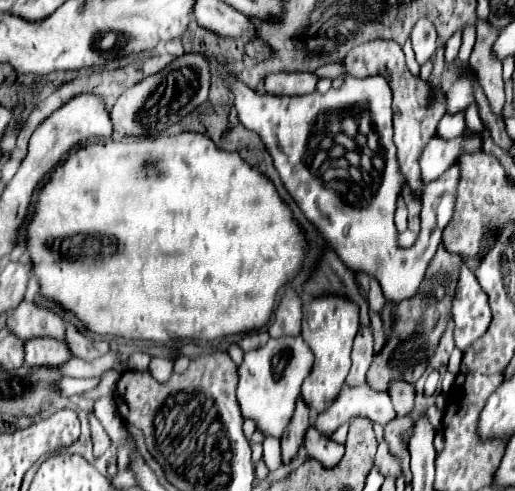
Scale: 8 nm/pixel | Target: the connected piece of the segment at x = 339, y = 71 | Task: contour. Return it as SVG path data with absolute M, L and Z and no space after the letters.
M330 63L330 65L318 67L318 69L316 69L316 75L320 75L320 77L330 77L330 79L334 79L334 77L340 77L340 75L344 75L344 71L346 71L344 63Z

